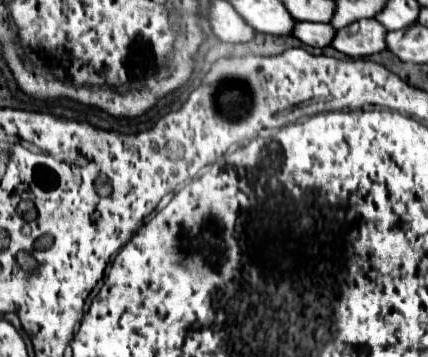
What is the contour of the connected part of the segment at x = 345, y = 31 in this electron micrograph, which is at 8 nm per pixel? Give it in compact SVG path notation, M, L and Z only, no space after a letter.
M366 18L336 30L332 46L350 58L360 58L384 50L384 34L386 28L382 24L372 18Z

